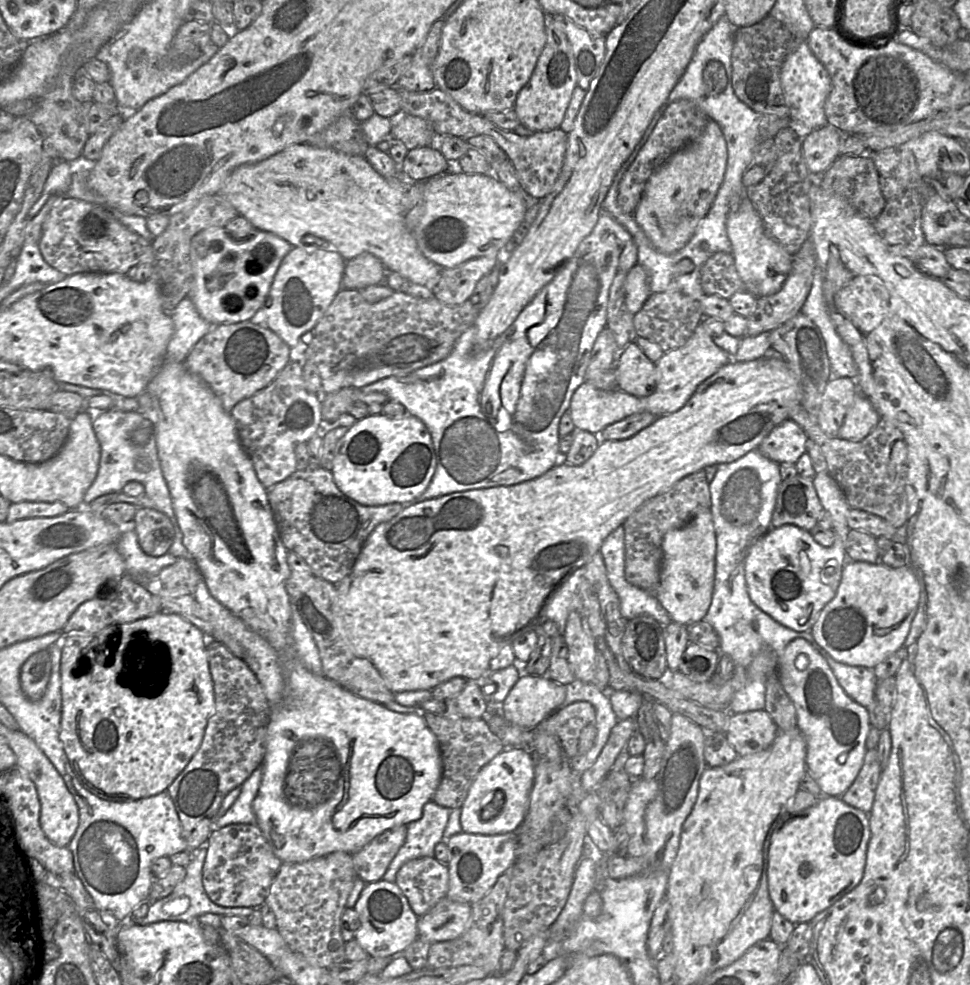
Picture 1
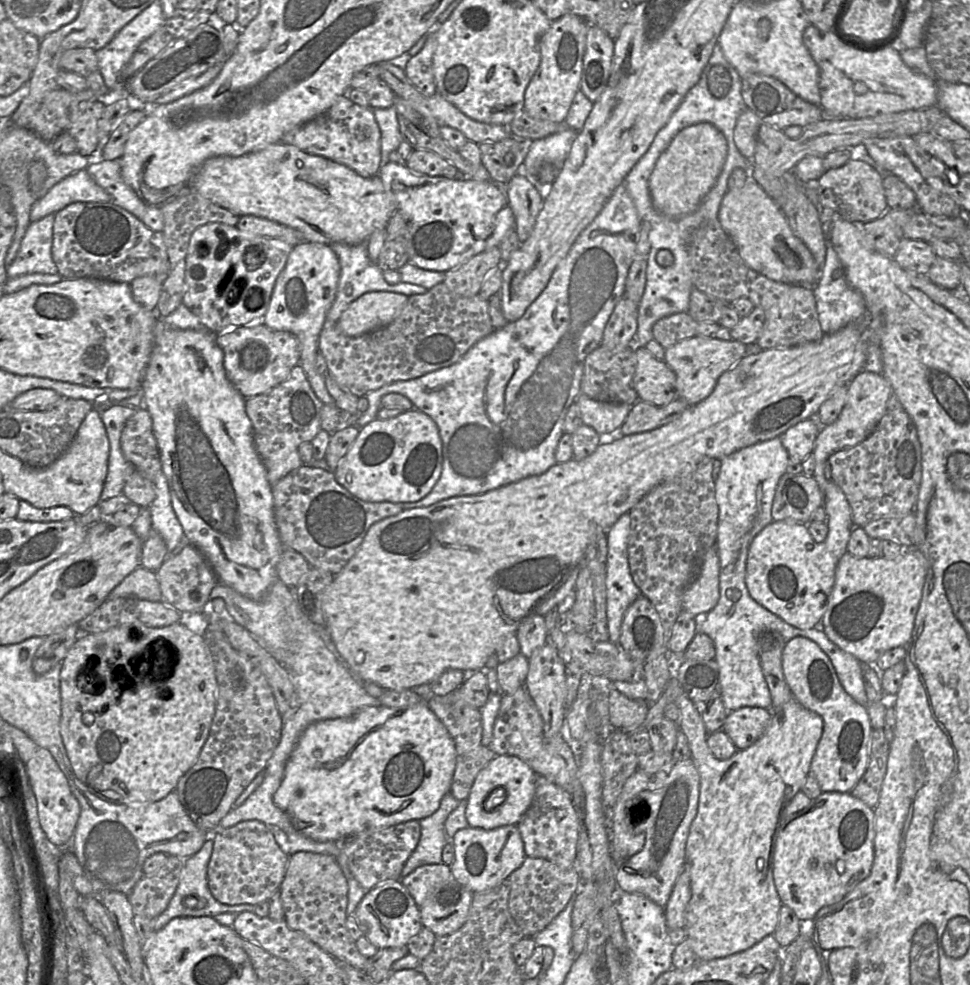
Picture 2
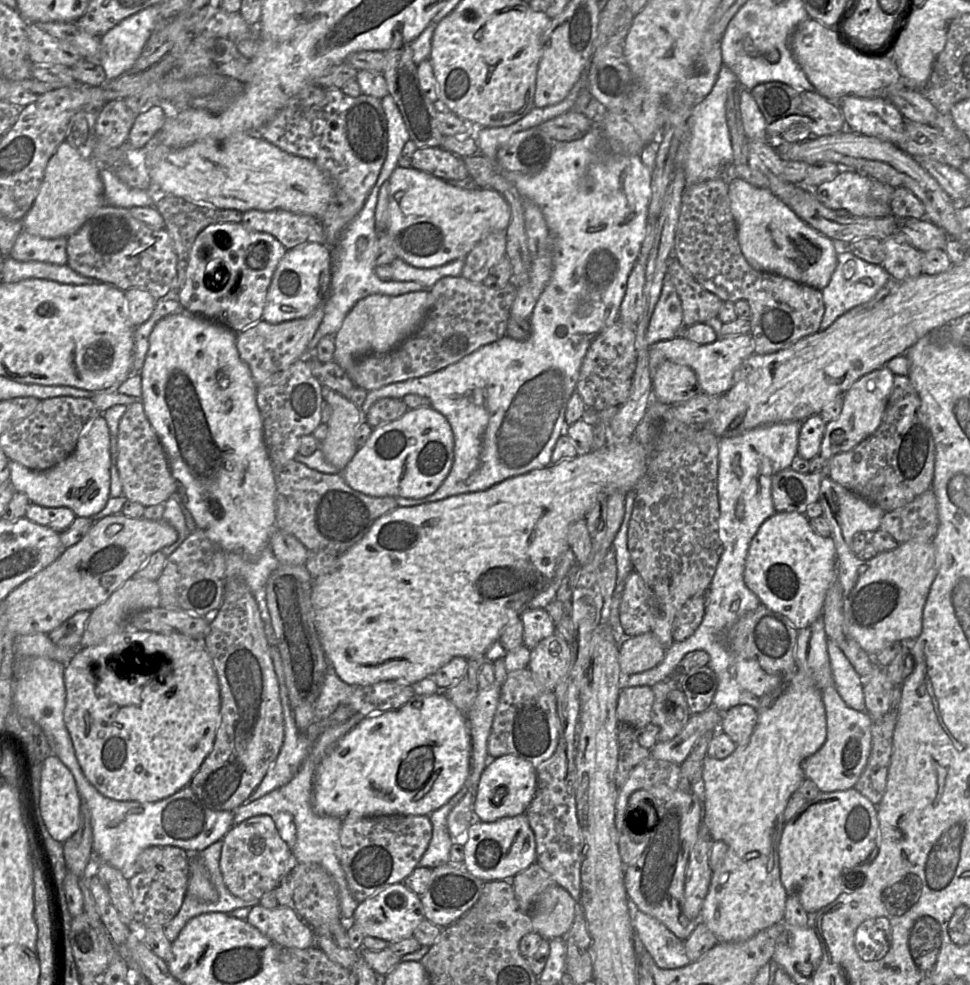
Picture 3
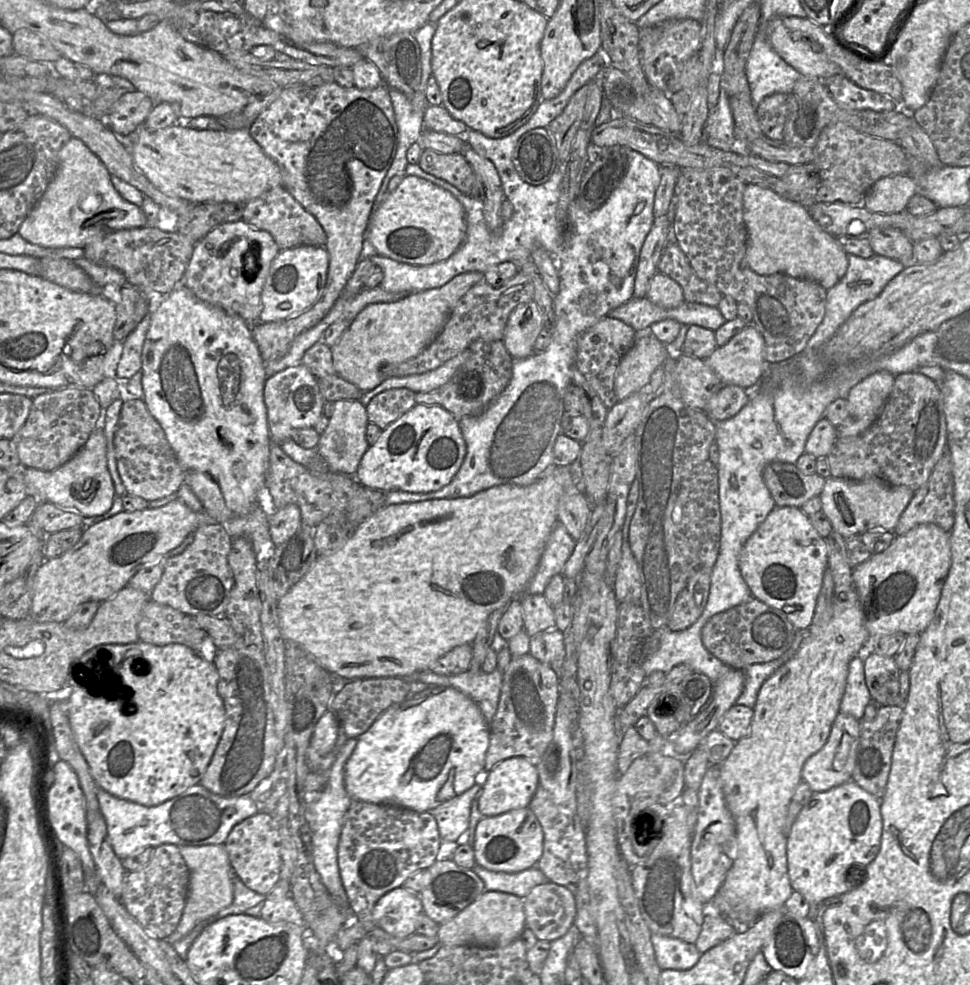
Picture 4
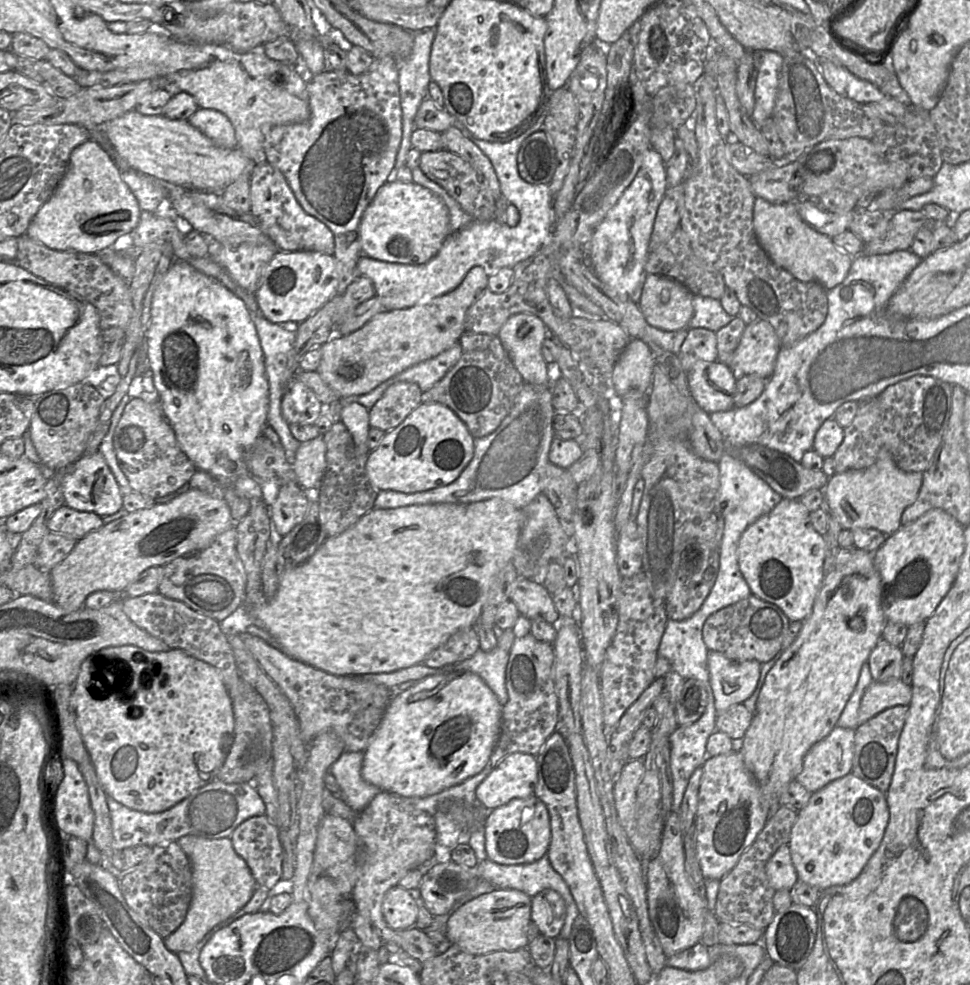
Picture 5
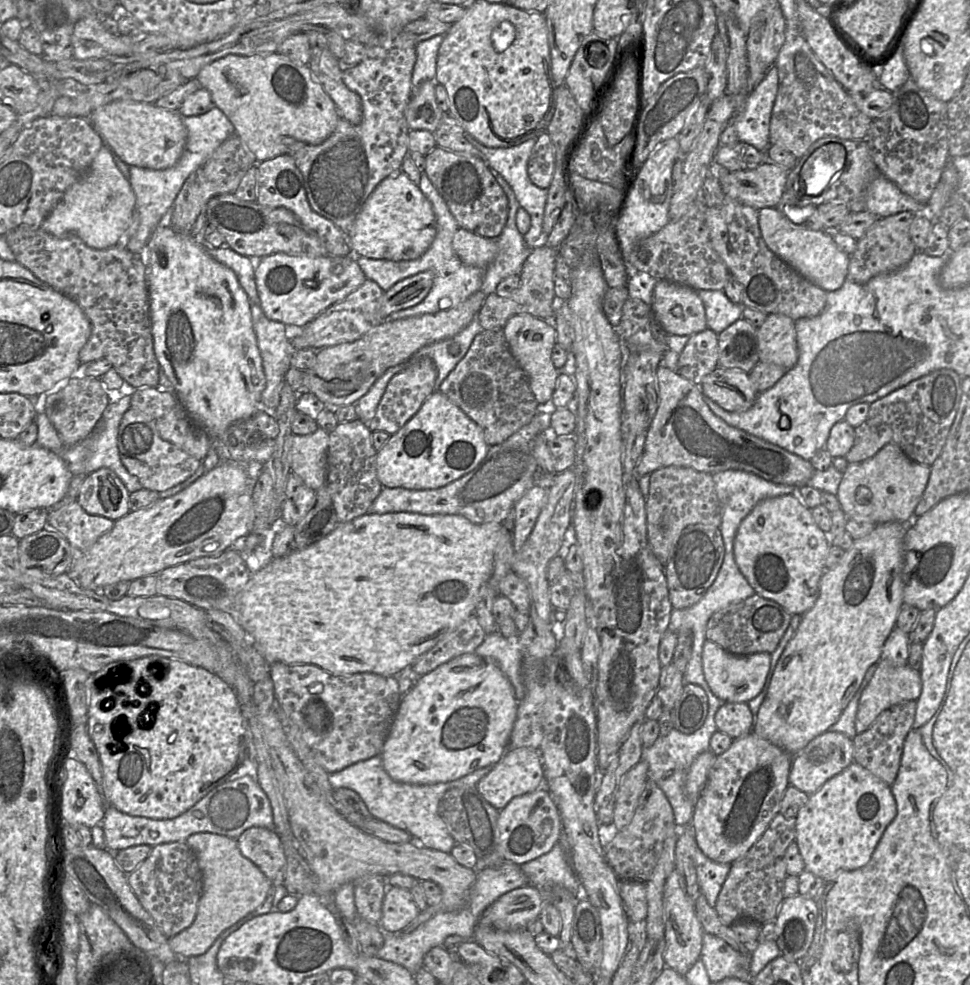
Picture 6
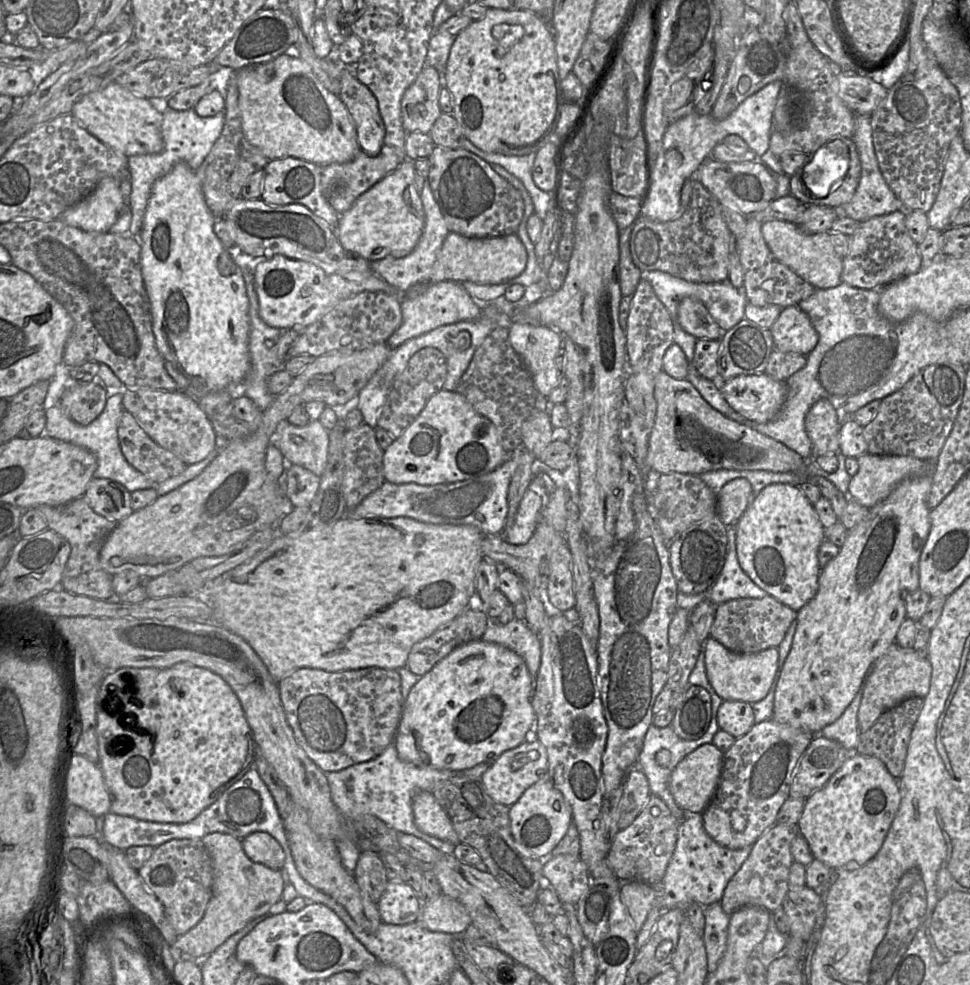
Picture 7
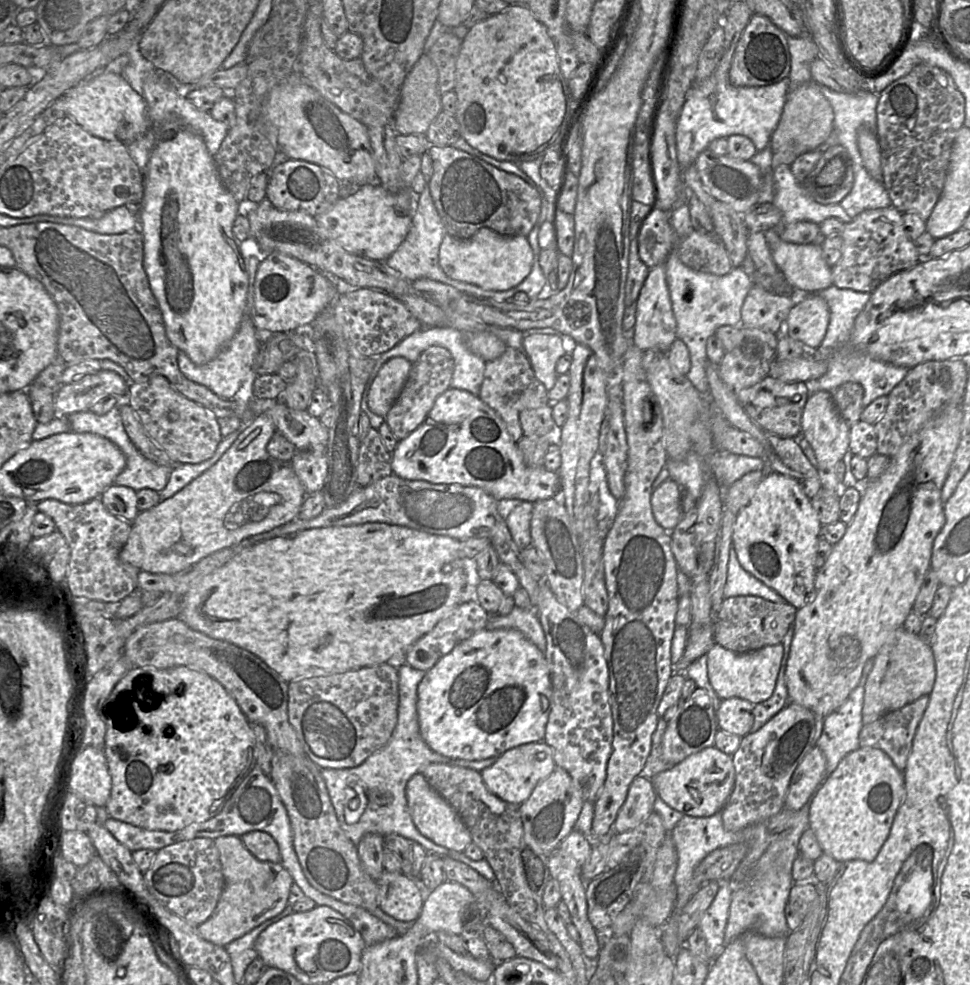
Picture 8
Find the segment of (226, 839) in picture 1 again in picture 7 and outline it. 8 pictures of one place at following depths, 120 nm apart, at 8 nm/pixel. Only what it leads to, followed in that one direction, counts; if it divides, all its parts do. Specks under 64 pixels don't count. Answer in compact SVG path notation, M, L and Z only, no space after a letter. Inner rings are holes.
M256 831L242 840L245 854L253 862L271 869L282 870L285 853L279 842L269 833Z

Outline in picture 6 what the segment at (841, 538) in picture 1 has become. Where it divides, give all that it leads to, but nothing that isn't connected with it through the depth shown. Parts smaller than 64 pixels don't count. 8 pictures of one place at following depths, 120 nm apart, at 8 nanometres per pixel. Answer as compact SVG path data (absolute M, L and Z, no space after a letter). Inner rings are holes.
M797 494L766 498L741 522L734 539L734 559L756 594L781 605L789 614L804 615L815 604L820 593L820 580L826 571L830 547L829 535L816 524L809 509Z

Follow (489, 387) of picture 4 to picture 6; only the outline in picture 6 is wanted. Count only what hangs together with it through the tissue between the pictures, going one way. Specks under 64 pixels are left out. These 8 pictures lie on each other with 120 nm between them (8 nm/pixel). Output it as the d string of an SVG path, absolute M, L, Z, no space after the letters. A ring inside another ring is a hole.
M503 328L477 334L466 355L441 383L438 391L482 429L489 446L506 441L538 413L539 404L531 391L527 375L509 349Z

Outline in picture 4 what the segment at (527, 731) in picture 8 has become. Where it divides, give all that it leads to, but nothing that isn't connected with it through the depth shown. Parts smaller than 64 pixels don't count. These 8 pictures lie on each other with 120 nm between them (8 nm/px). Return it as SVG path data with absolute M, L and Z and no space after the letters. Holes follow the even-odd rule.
M431 685L386 709L357 738L344 766L344 787L352 800L426 812L475 784L476 775L484 769L489 741L490 725L471 698L453 687Z

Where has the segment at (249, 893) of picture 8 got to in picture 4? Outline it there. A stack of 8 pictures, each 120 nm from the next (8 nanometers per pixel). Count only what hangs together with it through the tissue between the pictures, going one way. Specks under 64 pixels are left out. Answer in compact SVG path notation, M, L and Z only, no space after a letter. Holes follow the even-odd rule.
M223 844L201 846L178 846L189 871L188 891L180 921L175 930L165 939L170 944L185 937L201 921L217 914L233 901L231 873L235 873L229 854Z

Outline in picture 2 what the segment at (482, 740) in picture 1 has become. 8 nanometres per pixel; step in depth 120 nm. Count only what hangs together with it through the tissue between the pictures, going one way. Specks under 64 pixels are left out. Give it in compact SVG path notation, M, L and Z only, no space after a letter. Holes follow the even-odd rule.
M433 695L427 704L446 727L452 737L456 749L456 766L449 793L458 801L467 799L478 773L497 756L488 746L482 744L482 715L480 709L453 707L439 702L442 696Z

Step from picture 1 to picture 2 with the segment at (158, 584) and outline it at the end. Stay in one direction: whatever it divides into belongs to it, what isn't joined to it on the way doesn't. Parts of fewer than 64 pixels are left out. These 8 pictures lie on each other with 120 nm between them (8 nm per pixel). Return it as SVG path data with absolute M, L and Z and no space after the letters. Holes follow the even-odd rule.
M192 544L184 547L176 556L167 557L156 573L160 583L162 602L180 613L202 613L205 605L210 600L211 591L218 583L217 576L208 561Z

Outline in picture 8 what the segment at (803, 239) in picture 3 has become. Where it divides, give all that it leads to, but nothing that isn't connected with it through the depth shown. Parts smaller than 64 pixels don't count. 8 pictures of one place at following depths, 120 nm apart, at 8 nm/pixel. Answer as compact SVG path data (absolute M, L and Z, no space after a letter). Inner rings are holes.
M777 228L765 231L764 236L774 262L796 291L818 293L833 285L821 245L783 241Z

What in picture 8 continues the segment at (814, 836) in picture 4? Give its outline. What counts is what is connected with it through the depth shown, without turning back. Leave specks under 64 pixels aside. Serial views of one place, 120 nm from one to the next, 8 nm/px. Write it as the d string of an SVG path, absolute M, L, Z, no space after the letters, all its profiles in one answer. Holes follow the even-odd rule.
M859 747L846 755L838 764L836 769L822 782L811 800L809 809L809 828L814 832L824 854L832 856L839 863L851 860L863 860L872 862L878 855L882 845L887 839L894 817L905 797L905 783L903 772L893 763L891 758L881 749L872 747Z

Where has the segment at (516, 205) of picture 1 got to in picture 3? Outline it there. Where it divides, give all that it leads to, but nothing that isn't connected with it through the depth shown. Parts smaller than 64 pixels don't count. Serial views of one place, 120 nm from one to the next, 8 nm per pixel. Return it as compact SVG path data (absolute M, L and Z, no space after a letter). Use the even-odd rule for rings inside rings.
M397 166L389 179L388 228L397 257L418 268L465 258L489 233L505 231L511 207L501 193L487 188L463 189L428 172Z

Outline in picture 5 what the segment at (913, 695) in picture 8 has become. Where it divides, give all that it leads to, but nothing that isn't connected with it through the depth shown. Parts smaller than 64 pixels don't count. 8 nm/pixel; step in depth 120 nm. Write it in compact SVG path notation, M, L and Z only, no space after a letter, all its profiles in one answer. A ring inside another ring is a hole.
M901 679L889 682L875 682L865 689L861 699L858 725L876 716L880 712L898 705L908 705L912 698L912 687Z

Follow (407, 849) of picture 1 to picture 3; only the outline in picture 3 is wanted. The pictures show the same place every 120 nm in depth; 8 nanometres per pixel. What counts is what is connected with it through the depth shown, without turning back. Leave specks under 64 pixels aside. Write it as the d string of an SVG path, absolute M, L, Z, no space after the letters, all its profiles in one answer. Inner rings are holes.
M463 786L446 804L428 815L432 824L432 836L417 867L433 869L449 863L449 852L453 843L448 831L447 816L467 792L468 788Z

